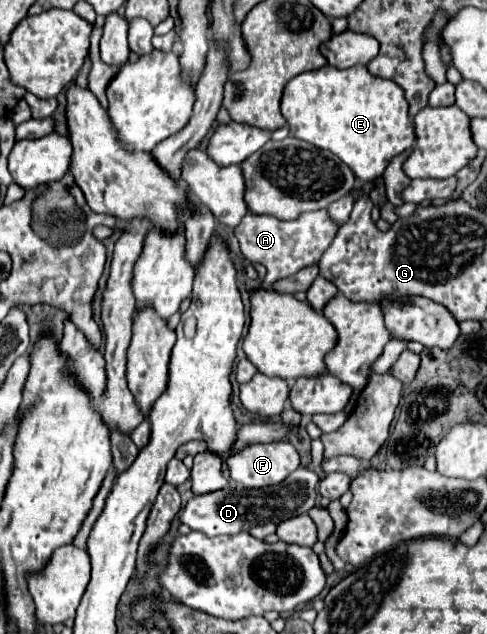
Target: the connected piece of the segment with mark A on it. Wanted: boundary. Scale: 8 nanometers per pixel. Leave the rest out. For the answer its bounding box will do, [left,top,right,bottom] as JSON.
[234,212,338,290]

